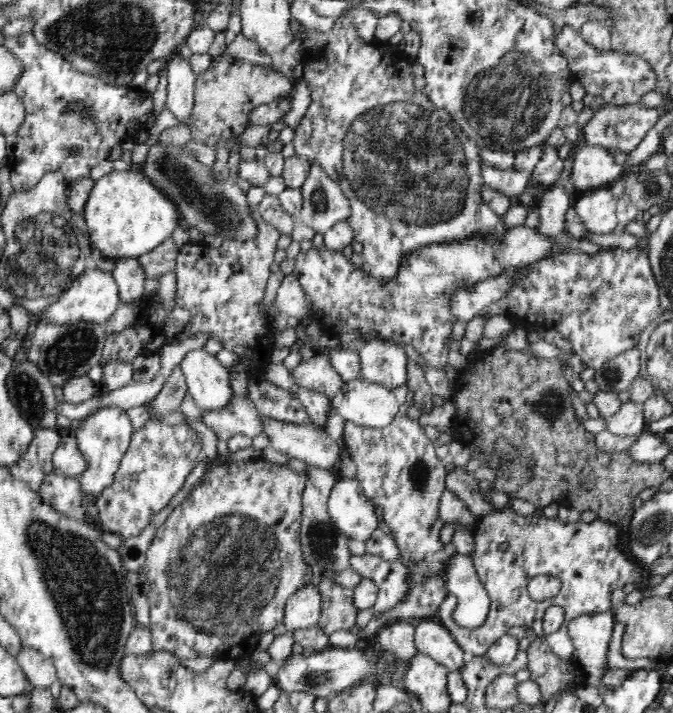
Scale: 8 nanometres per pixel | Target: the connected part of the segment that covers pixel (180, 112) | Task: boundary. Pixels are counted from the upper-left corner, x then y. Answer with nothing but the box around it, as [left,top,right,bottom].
[164,53,197,123]

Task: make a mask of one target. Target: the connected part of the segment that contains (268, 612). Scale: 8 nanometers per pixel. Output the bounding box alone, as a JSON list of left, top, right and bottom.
[138,458,315,663]

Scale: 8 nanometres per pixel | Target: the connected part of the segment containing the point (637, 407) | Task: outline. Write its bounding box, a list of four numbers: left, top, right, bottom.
[607,401,646,436]

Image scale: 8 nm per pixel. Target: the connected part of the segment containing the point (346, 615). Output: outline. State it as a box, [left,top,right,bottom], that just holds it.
[317,578,359,636]

